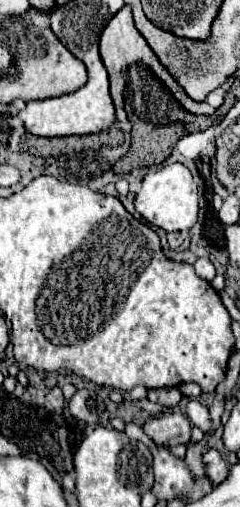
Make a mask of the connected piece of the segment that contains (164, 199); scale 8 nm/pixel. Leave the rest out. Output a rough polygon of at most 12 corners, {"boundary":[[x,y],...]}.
{"boundary":[[182,163],[144,177],[134,205],[164,231],[186,235],[198,187]]}

